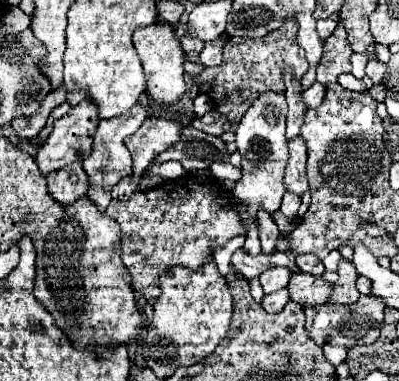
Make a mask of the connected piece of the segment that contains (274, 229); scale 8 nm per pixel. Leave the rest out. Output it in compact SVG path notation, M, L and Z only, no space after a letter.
M260 211L260 243L262 243L262 253L270 255L276 251L276 243L280 237L280 229L274 223L274 219L270 215L264 215L264 211Z

